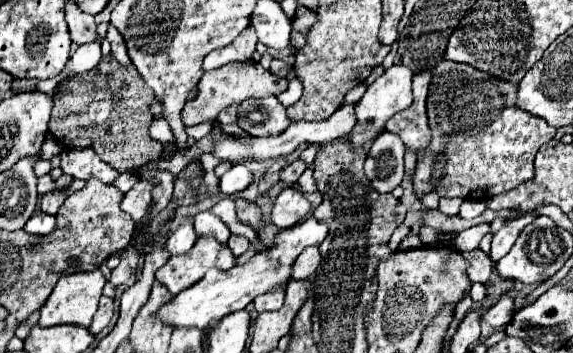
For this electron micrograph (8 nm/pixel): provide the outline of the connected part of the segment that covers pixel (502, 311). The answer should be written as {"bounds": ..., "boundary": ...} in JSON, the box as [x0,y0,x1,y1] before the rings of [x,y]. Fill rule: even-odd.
{"bounds":[483,295,513,328],"boundary":[[[504,295],[483,317],[483,321],[487,321],[495,328],[504,327],[513,319],[511,311],[513,311],[513,299],[509,295]]]}

